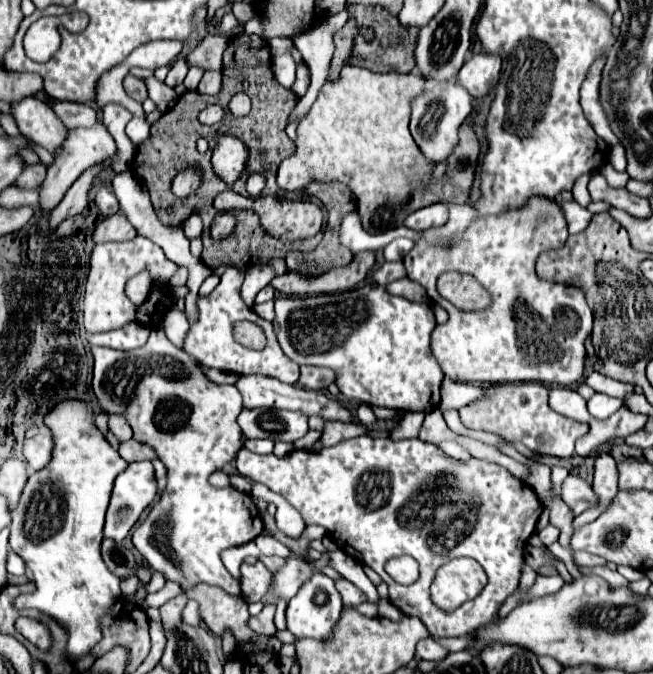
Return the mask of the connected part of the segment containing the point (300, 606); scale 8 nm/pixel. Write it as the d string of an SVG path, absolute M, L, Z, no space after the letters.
M317 573L289 601L289 605L287 605L287 629L295 637L309 637L309 639L317 639L317 641L329 641L333 637L333 629L339 621L341 611L343 611L343 603L341 603L341 597L339 597L339 593L333 585L333 579Z

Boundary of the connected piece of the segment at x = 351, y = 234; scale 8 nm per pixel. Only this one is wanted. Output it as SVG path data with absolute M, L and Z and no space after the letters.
M357 211L345 215L343 223L341 223L341 243L347 249L351 249L353 255L357 255L361 251L377 251L377 249L384 248L389 241L393 241L398 237L406 237L417 241L421 237L421 233L417 233L413 229L407 229L407 227L394 227L379 234L367 233L363 229L361 221L359 221Z

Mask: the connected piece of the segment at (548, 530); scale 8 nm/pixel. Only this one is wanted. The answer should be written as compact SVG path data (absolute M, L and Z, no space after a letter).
M547 525L547 527L545 527L545 529L541 529L537 535L539 535L539 539L549 547L551 543L555 543L555 541L559 539L559 529L557 529L557 527L553 527L553 525Z

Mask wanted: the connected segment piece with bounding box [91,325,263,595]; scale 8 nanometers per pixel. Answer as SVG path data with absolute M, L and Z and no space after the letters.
M163 325L151 329L149 341L133 351L115 351L109 347L91 347L95 357L93 393L99 407L107 415L121 415L133 429L133 439L149 445L167 469L167 487L159 501L151 505L147 519L135 527L133 545L151 565L151 569L165 575L167 581L179 583L183 589L193 589L199 583L223 587L231 595L241 595L241 583L221 563L219 553L233 545L243 545L255 539L263 531L259 509L247 493L235 487L213 487L209 475L215 467L231 463L237 451L243 447L243 433L237 423L237 415L243 409L241 393L235 385L219 385L203 373L203 367L193 361L183 349L175 347L163 331Z

